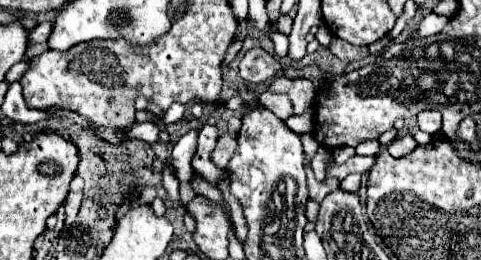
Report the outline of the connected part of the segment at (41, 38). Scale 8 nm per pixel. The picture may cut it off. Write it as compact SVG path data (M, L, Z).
M49 21L39 23L39 25L35 27L35 31L31 31L31 33L33 33L33 43L47 43L51 31L53 31L53 23L49 23Z

